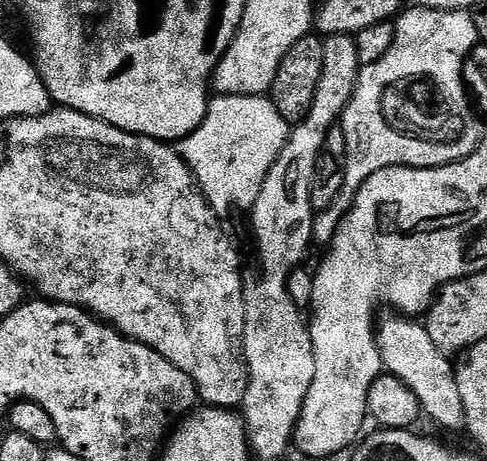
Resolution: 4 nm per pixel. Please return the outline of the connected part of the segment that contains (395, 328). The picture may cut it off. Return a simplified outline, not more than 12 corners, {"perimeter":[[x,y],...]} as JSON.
{"perimeter":[[420,321],[376,323],[381,365],[445,430],[465,424],[450,355]]}

